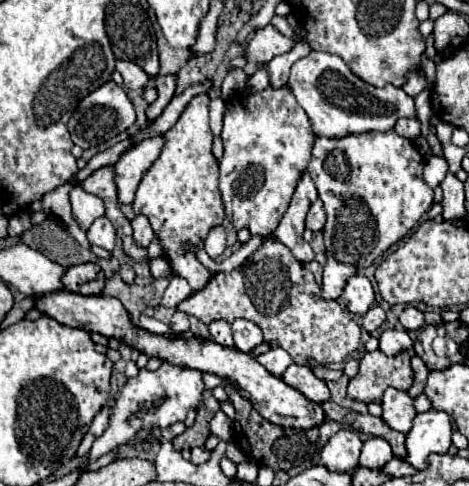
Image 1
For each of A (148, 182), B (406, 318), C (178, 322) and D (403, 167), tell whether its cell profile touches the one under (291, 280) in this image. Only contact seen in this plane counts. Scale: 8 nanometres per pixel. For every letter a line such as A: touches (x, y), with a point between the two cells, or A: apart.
A: touches (204, 285)
B: apart
C: touches (182, 312)
D: touches (322, 295)

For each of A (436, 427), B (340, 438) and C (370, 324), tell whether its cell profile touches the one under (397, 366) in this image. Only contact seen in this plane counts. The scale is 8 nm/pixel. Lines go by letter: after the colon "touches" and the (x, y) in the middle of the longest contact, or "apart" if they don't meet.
A: apart
B: apart
C: apart

